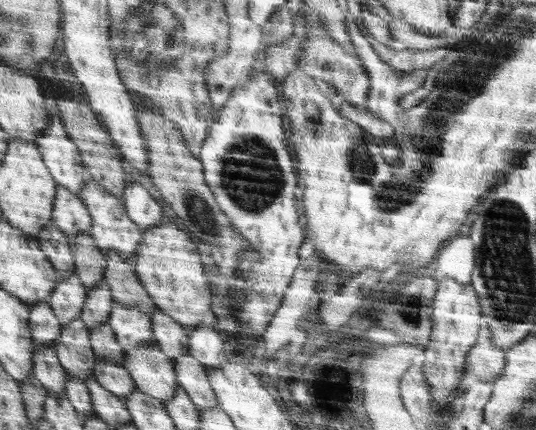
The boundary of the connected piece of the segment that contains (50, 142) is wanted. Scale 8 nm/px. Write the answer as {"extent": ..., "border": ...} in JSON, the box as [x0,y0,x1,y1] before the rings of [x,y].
{"extent":[37,109,94,197],"border":[[[52,109],[51,126],[47,134],[37,139],[43,152],[45,163],[55,175],[59,185],[70,188],[81,197],[84,186],[94,180],[83,161],[83,152],[79,144],[68,135],[58,110]]]}

